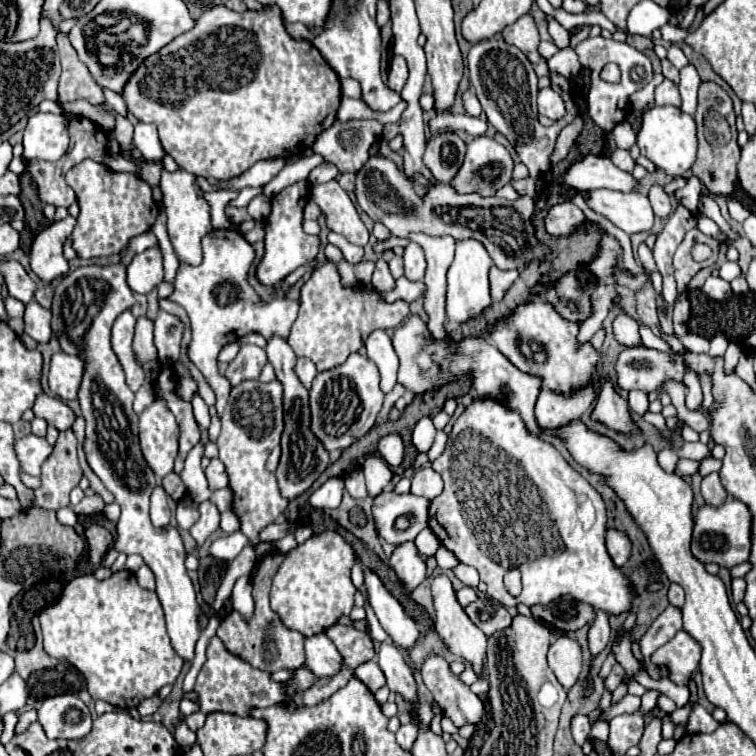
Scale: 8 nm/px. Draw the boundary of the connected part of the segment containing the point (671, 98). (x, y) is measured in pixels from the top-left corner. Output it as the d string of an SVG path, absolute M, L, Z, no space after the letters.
M665 79L661 85L657 85L655 87L655 103L657 105L675 105L675 107L679 107L681 99L679 99L677 85L669 79Z

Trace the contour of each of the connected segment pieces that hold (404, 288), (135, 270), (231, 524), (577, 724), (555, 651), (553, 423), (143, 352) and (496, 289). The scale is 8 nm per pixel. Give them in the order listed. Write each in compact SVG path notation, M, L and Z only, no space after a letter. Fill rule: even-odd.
M405 277L395 281L395 289L389 293L381 293L387 301L397 301L397 299L405 299L405 301L413 301L417 299L421 293L425 291L423 283L411 283Z
M159 247L145 249L127 265L127 283L135 293L149 293L163 281L163 257Z
M233 511L221 513L221 529L225 533L233 533L233 531L239 529L239 519L235 519L235 513Z
M575 715L571 719L571 733L573 733L573 739L575 739L577 745L585 743L589 731L591 731L591 723L589 723L587 715Z
M561 635L555 643L551 643L547 661L549 661L549 667L555 673L557 681L565 689L569 689L581 673L581 645L579 645L579 641L569 635Z
M593 387L581 389L569 397L555 395L551 391L541 391L535 403L535 419L539 427L545 431L555 427L565 427L567 423L579 419L591 407L593 399L595 399Z
M147 317L137 319L135 339L133 339L133 355L139 365L147 363L147 359L157 359L155 343L153 343L153 321Z
M491 267L489 273L489 281L491 281L491 299L497 303L503 299L503 295L507 293L507 289L515 283L517 279L517 271L501 271L497 267Z

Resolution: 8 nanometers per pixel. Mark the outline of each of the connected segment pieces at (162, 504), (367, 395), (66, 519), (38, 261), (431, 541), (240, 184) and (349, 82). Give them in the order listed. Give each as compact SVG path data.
M157 485L151 493L151 521L155 527L167 527L169 523L169 505L167 505L167 493L161 485Z
M353 353L343 365L317 373L309 389L311 407L311 433L331 449L347 449L361 439L373 425L383 405L383 391L379 389L379 371L367 357Z
M61 507L61 509L57 511L57 521L59 521L61 525L75 527L75 523L77 523L77 513L75 513L71 507Z
M65 217L49 223L35 235L31 243L31 269L41 281L51 283L69 271L69 265L63 257L63 243L73 231L73 225L75 217Z
M427 527L427 529L423 529L417 537L415 537L415 547L417 547L417 551L421 553L421 555L425 555L425 557L431 557L431 555L435 555L435 551L439 549L439 539L435 537L435 533Z
M263 159L263 161L257 161L251 169L247 169L243 175L231 179L231 181L219 181L219 187L211 187L207 183L207 179L203 177L197 177L197 183L203 191L215 191L215 189L223 189L223 187L229 187L229 189L243 189L243 187L263 187L267 185L281 169L285 167L285 161L283 159Z
M343 79L341 81L341 93L347 95L347 97L353 97L353 99L359 99L361 97L361 87L355 79Z

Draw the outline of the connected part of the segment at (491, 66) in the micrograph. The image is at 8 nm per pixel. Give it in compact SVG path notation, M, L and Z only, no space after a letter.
M487 39L487 41L479 41L471 47L469 55L467 55L467 65L471 71L471 87L483 107L483 111L487 113L489 123L503 135L507 137L507 141L515 147L519 159L527 165L529 175L531 177L543 177L549 169L551 169L551 151L555 151L555 139L559 135L559 125L551 125L551 127L543 127L537 121L537 107L535 107L535 95L537 95L537 75L533 71L531 61L513 45L507 45L503 39Z

